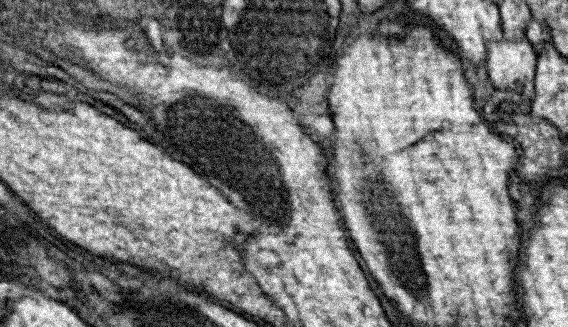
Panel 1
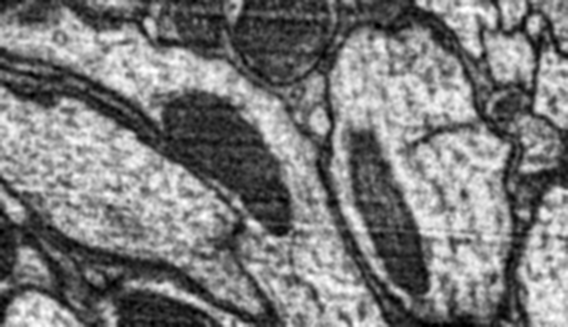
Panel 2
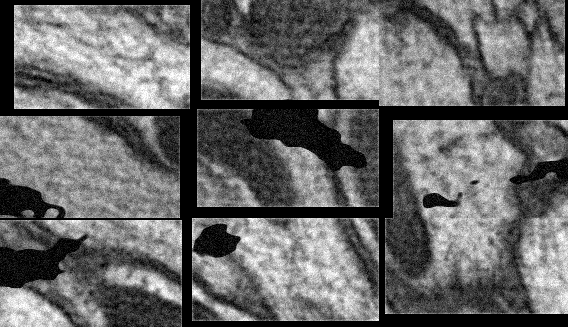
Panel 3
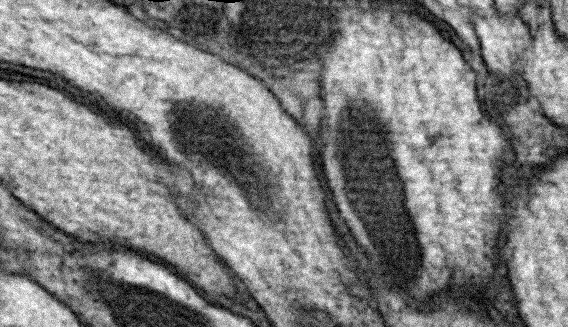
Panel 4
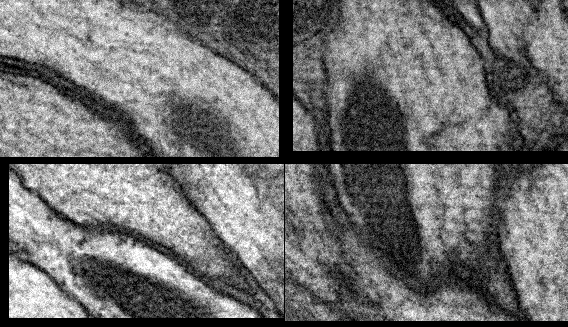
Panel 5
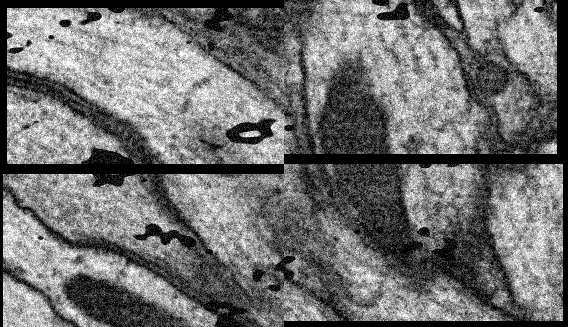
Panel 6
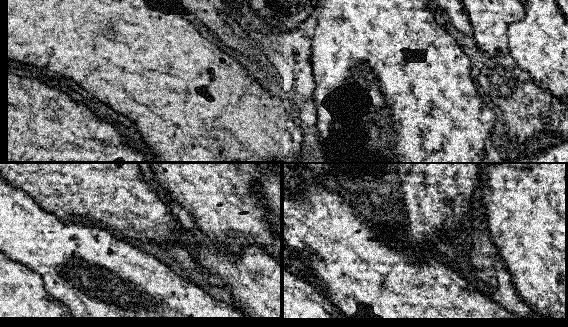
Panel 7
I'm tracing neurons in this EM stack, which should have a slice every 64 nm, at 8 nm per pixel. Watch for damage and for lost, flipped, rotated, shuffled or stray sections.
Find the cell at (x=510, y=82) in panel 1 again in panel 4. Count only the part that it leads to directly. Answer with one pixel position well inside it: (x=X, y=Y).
(x=502, y=38)

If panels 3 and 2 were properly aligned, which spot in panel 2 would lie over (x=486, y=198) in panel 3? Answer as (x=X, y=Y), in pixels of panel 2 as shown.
(x=472, y=187)

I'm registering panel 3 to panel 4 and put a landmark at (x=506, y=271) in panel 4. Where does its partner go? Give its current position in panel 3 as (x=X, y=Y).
(x=512, y=258)

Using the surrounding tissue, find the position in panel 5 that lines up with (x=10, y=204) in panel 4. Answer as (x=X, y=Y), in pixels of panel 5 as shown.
(x=19, y=195)

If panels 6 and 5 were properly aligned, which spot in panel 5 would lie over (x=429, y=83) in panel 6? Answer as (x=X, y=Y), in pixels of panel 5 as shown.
(x=448, y=80)

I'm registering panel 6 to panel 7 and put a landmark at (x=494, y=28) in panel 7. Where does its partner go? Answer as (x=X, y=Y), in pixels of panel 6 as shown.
(x=483, y=20)

